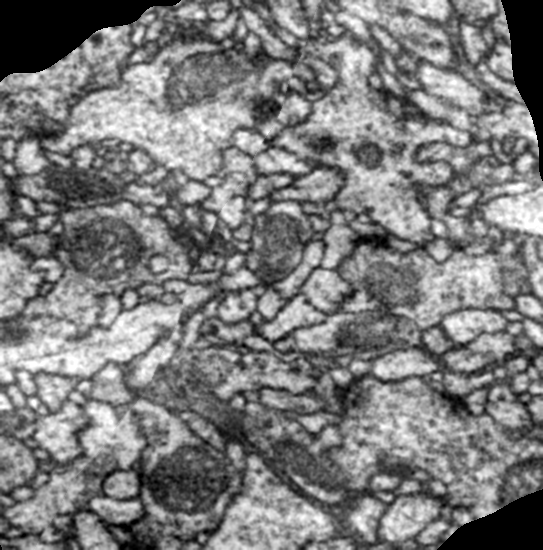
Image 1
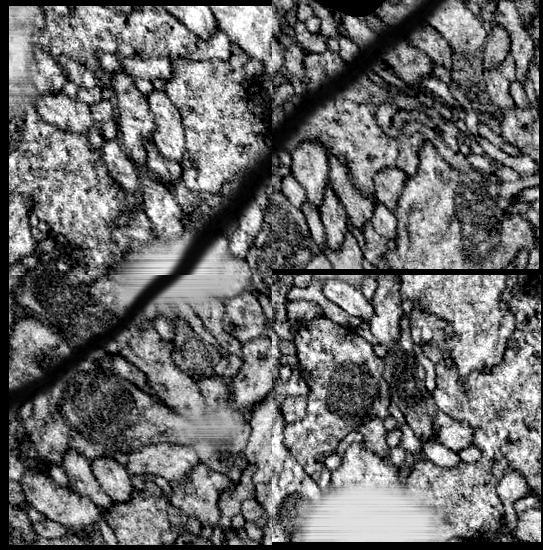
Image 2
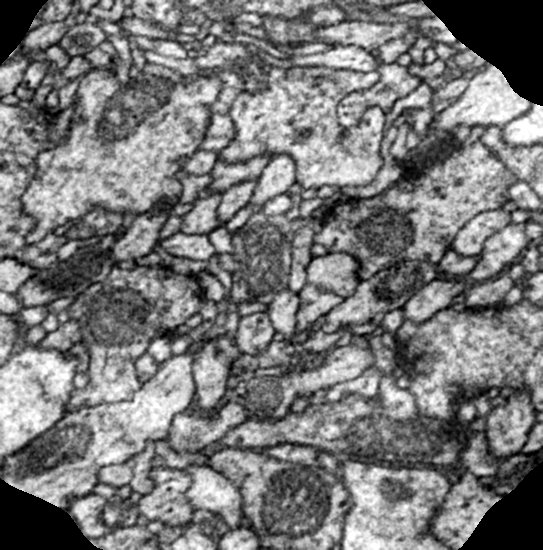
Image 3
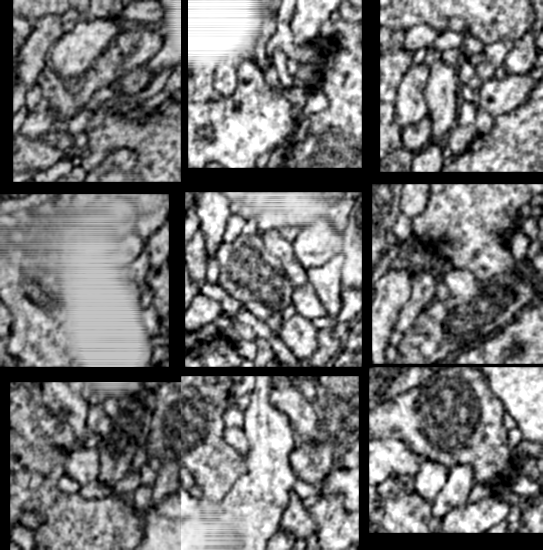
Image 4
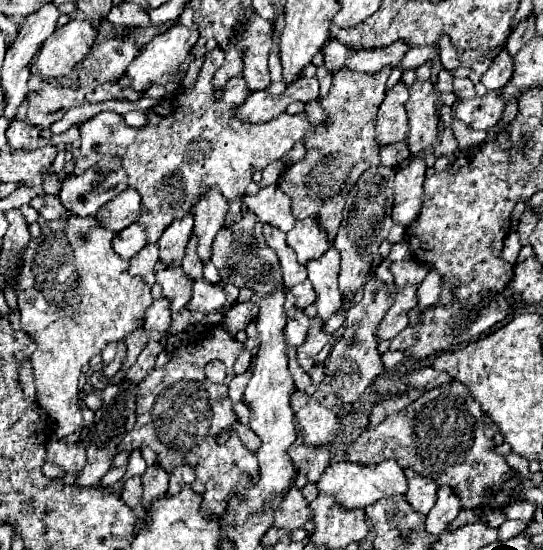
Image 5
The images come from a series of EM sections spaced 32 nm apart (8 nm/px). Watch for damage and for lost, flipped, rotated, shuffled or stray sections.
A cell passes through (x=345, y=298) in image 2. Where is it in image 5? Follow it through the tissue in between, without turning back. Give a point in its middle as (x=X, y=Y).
(x=207, y=297)

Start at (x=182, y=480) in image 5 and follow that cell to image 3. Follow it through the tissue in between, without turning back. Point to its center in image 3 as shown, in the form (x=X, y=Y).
(x=78, y=351)

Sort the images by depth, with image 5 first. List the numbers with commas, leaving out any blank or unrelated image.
5, 1, 4, 3, 2

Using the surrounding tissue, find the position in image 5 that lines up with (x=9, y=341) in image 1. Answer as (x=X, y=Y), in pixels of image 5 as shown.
(x=236, y=536)

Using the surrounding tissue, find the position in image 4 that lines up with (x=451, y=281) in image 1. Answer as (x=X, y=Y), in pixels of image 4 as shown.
(x=352, y=100)

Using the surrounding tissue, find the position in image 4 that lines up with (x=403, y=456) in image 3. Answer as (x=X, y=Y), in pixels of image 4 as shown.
(x=499, y=319)

